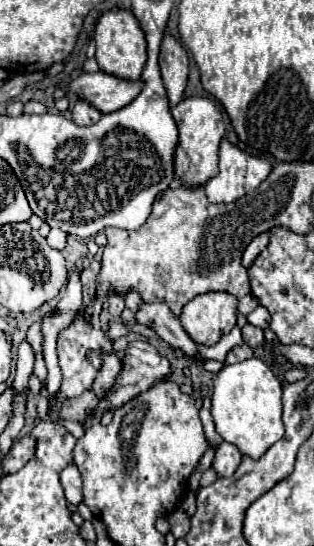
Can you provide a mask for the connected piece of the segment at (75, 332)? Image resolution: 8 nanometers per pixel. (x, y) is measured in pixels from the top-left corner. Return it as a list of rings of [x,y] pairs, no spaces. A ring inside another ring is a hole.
[[[77,320],[59,332],[57,354],[63,372],[63,384],[59,388],[59,394],[63,394],[65,398],[75,398],[91,388],[97,370],[87,362],[85,354],[87,350],[99,350],[99,348],[113,352],[113,346],[105,338],[105,332],[93,328],[85,320],[81,322]]]

